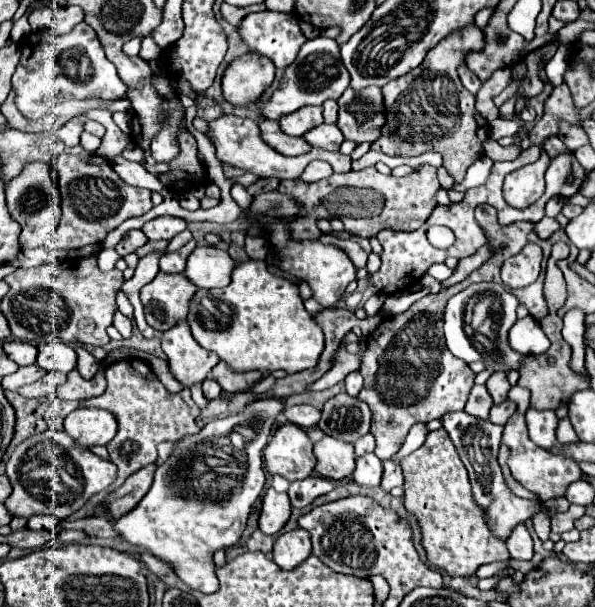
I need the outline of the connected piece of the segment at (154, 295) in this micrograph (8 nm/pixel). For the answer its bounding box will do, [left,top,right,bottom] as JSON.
[140,273,198,333]

